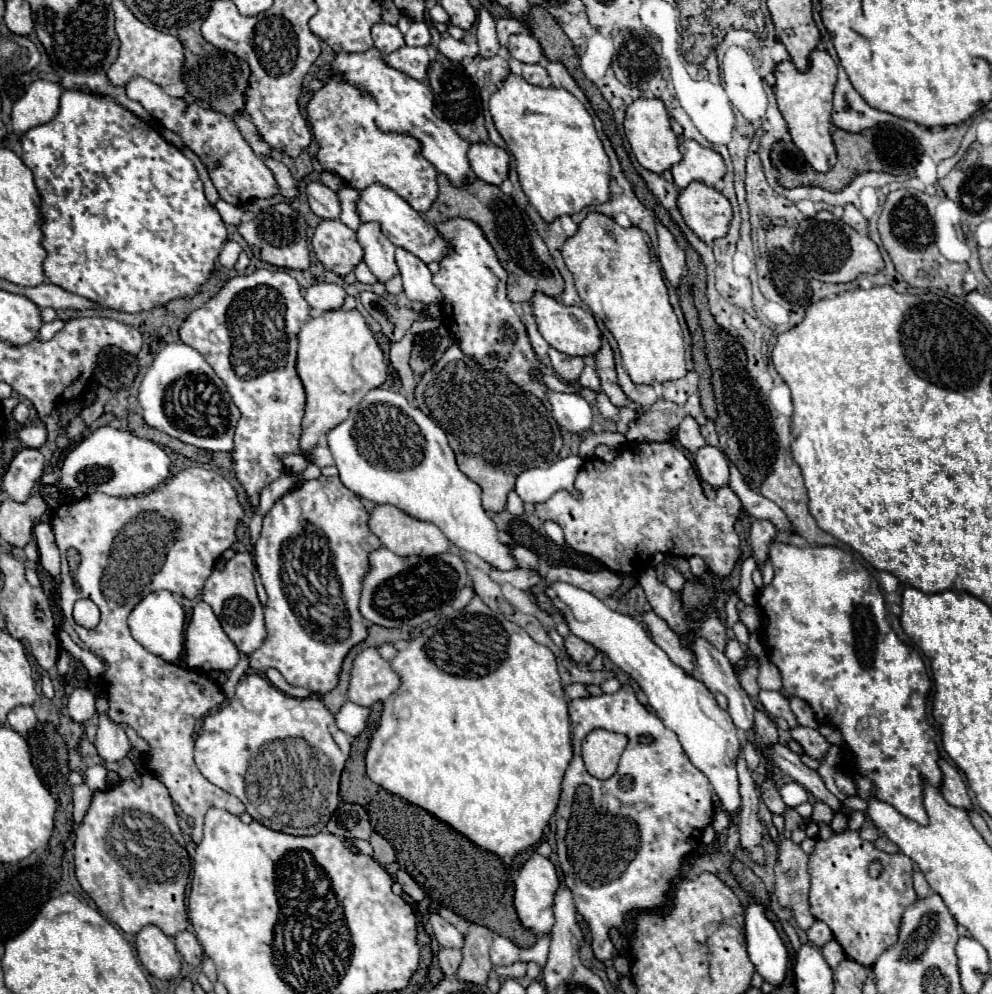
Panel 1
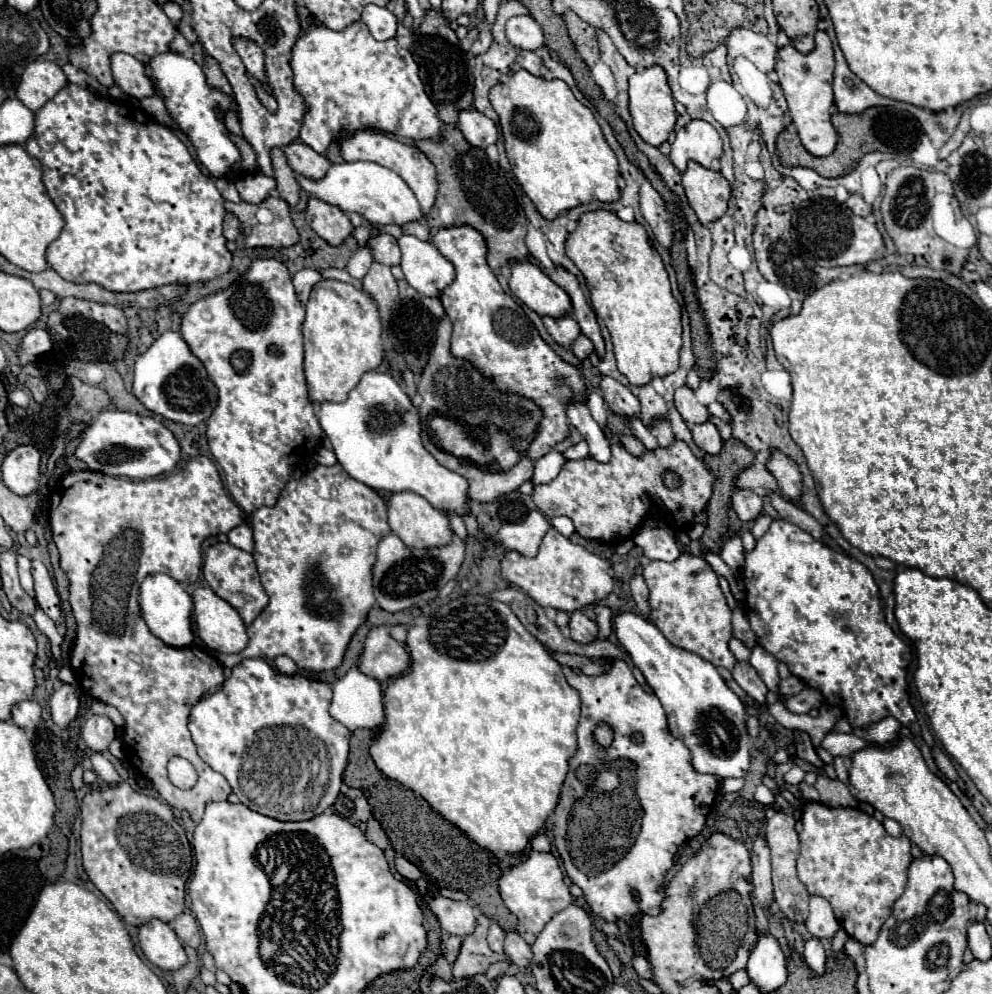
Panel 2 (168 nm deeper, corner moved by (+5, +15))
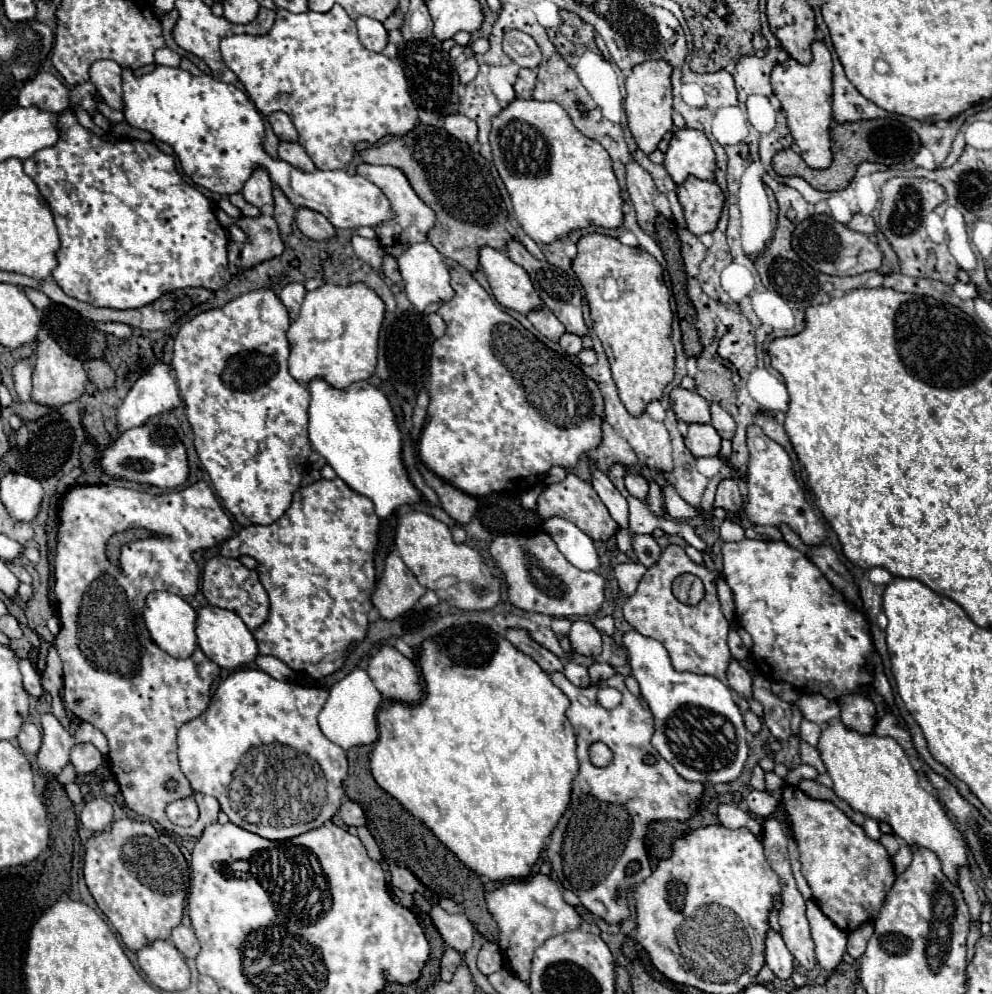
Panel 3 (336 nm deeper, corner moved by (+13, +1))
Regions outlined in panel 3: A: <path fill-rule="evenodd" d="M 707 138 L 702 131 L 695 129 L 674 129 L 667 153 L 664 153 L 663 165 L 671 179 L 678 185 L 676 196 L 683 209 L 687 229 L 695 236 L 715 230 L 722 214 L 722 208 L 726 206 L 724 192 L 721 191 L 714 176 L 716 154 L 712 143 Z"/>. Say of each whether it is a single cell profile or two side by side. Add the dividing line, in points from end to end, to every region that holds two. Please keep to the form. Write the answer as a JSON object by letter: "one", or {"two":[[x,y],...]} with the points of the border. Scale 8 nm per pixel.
{"A":{"two":[[714,179],[701,179],[691,174],[678,186]]}}

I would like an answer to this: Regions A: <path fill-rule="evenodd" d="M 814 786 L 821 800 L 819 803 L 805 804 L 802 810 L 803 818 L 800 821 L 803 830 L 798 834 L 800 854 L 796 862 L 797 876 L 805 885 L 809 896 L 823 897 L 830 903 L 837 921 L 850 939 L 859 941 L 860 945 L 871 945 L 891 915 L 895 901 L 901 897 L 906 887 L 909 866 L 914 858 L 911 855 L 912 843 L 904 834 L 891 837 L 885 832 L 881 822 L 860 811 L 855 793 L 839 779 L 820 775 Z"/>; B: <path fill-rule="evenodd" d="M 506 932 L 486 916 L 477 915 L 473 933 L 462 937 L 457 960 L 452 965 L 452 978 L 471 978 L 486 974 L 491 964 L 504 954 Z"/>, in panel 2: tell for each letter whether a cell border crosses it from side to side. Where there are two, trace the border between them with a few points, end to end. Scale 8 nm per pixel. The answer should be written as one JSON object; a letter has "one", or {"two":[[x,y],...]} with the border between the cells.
{"A":{"two":[[819,802],[829,807],[852,806],[856,808]]},"B":{"two":[[491,921],[487,929],[487,944],[498,954]]}}

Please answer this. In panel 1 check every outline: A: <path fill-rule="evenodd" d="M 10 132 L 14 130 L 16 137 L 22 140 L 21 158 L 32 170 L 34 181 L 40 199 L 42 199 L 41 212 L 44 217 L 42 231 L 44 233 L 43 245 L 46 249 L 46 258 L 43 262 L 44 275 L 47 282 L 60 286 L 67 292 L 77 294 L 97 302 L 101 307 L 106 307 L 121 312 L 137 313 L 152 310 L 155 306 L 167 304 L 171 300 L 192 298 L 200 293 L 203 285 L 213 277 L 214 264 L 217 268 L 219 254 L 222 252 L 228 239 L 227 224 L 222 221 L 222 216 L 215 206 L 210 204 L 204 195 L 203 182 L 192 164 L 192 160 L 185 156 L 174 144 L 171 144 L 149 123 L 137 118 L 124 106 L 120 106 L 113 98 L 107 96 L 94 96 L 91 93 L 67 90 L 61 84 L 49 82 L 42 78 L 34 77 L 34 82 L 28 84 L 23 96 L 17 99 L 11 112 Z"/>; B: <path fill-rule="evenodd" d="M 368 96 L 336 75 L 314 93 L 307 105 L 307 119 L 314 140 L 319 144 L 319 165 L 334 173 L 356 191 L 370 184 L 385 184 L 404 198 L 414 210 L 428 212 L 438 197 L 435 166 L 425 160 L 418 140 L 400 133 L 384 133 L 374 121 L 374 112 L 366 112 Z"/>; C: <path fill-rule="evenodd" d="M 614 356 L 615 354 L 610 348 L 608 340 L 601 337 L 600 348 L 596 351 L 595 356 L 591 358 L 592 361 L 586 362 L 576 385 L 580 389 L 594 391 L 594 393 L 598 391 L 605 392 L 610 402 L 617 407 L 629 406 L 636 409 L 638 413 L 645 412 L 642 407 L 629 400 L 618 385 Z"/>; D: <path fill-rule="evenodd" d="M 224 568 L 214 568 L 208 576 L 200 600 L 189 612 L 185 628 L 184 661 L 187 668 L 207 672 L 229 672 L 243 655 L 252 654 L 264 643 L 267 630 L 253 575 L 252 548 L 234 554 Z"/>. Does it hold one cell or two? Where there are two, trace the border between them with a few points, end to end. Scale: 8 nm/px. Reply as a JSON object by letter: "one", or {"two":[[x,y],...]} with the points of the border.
{"A":{"two":[[65,89],[59,98],[55,114],[46,123],[35,125],[18,136]]},"B":"one","C":{"two":[[593,361],[597,376],[601,390]]},"D":{"two":[[200,600],[205,601],[209,605],[223,631],[242,655]]}}

